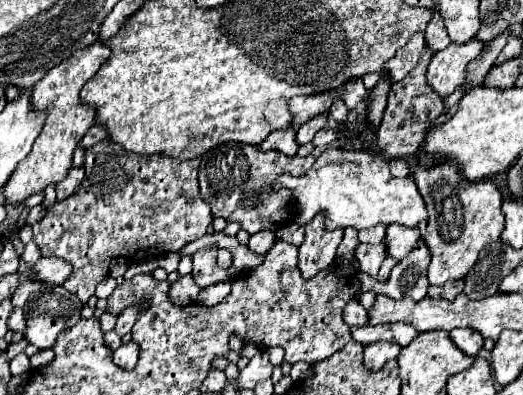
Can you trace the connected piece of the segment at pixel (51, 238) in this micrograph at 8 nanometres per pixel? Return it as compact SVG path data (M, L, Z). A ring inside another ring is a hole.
M102 140L102 142L94 144L92 148L86 148L86 152L84 152L84 170L86 170L86 176L84 176L82 184L78 186L78 190L72 196L68 196L66 200L56 202L54 206L50 206L46 210L46 216L32 226L32 230L34 230L34 242L38 244L42 256L58 256L58 258L64 258L72 266L72 274L66 278L66 282L62 286L68 292L74 292L76 296L80 296L80 300L86 304L86 300L94 294L96 284L108 276L108 266L110 266L112 258L118 258L118 256L124 256L128 260L158 258L158 256L168 254L168 252L180 252L188 242L194 242L194 240L202 238L206 234L208 224L212 222L212 212L210 212L210 206L200 198L200 192L198 192L198 164L200 164L200 158L194 158L194 160L174 160L174 158L158 156L158 154L154 154L154 156L140 156L140 154L124 152L120 146L114 146L110 140Z

